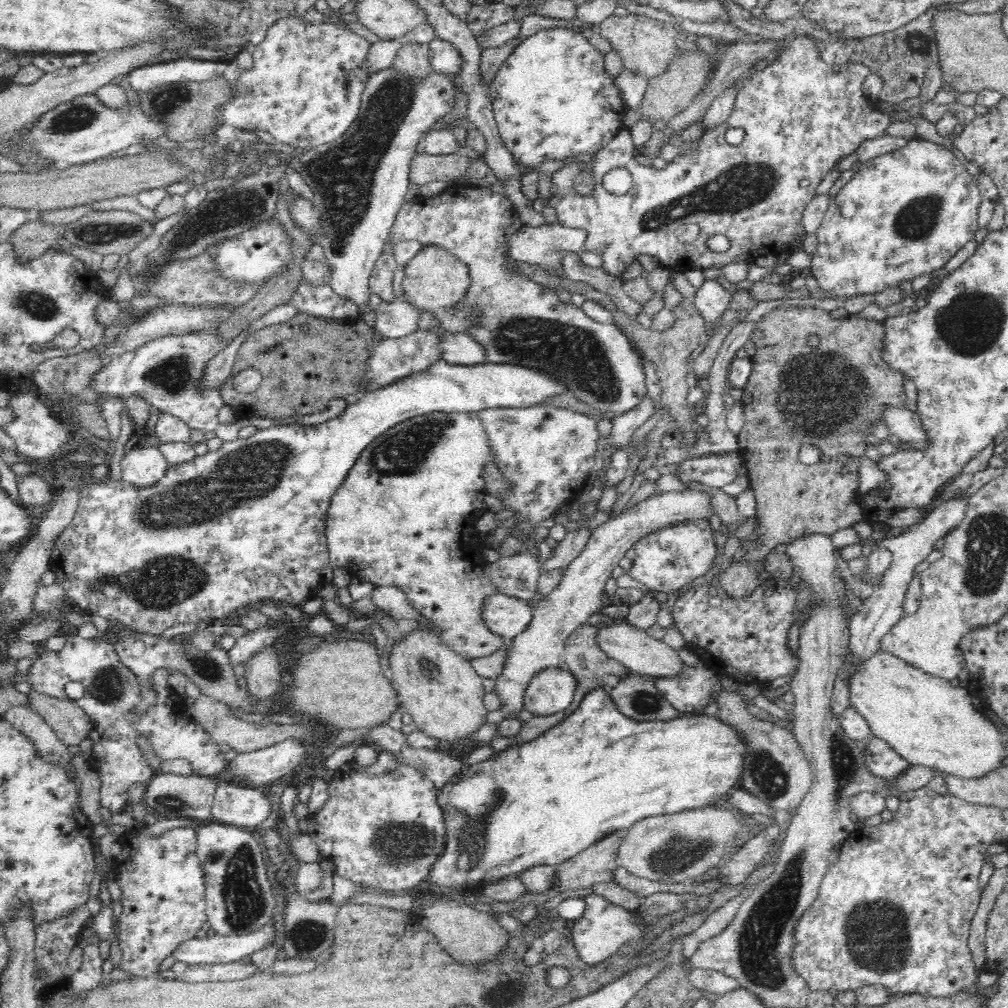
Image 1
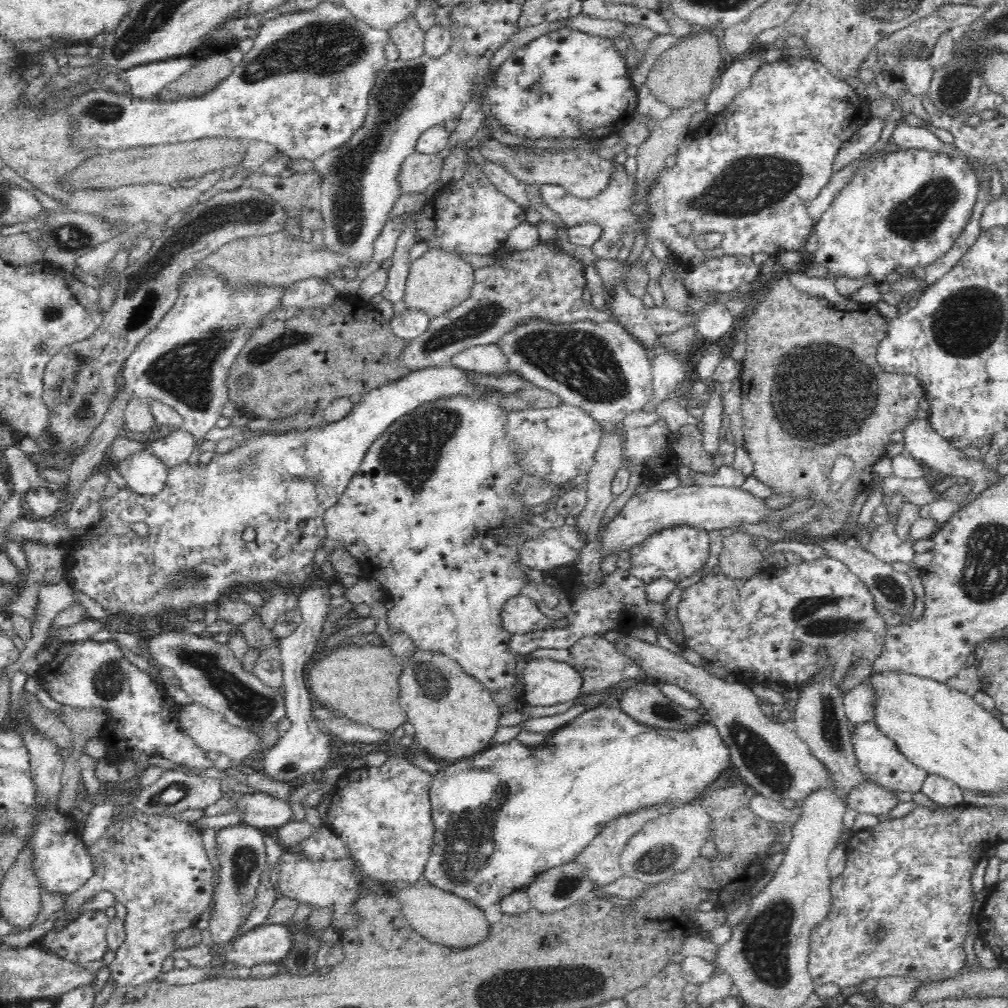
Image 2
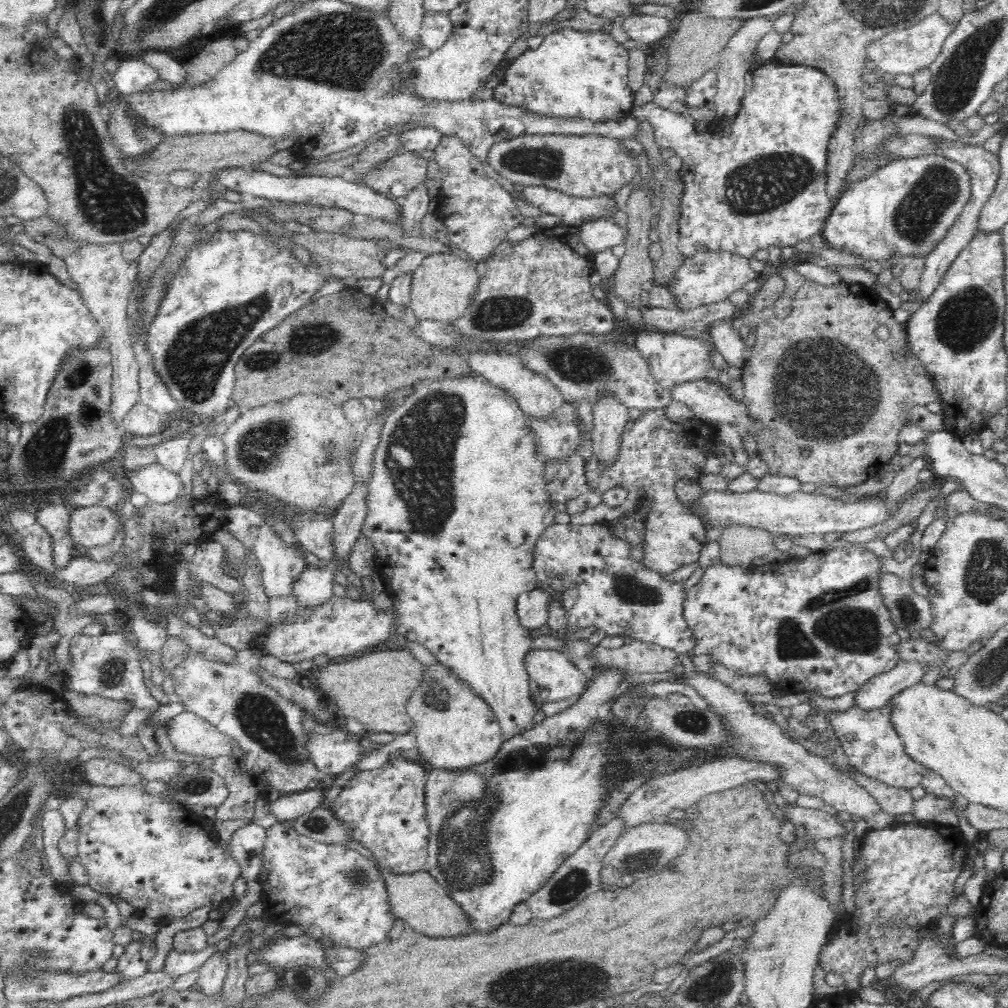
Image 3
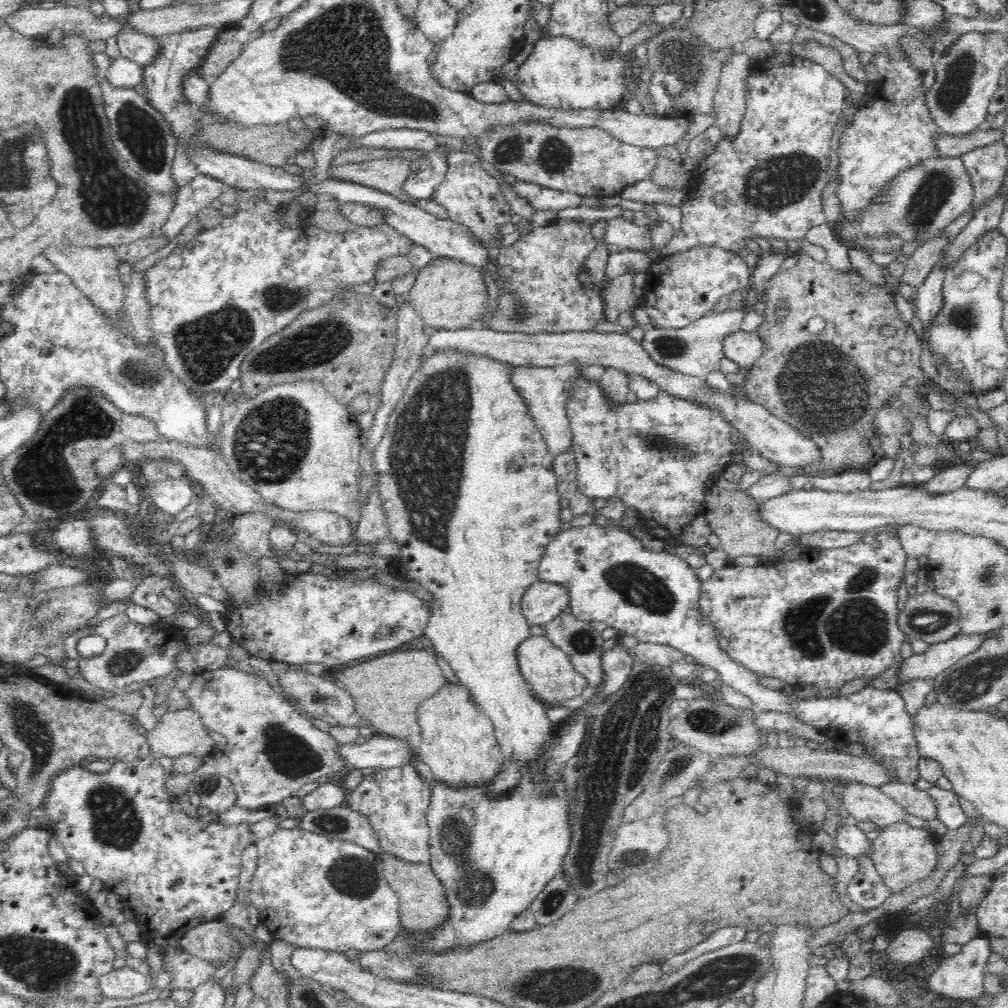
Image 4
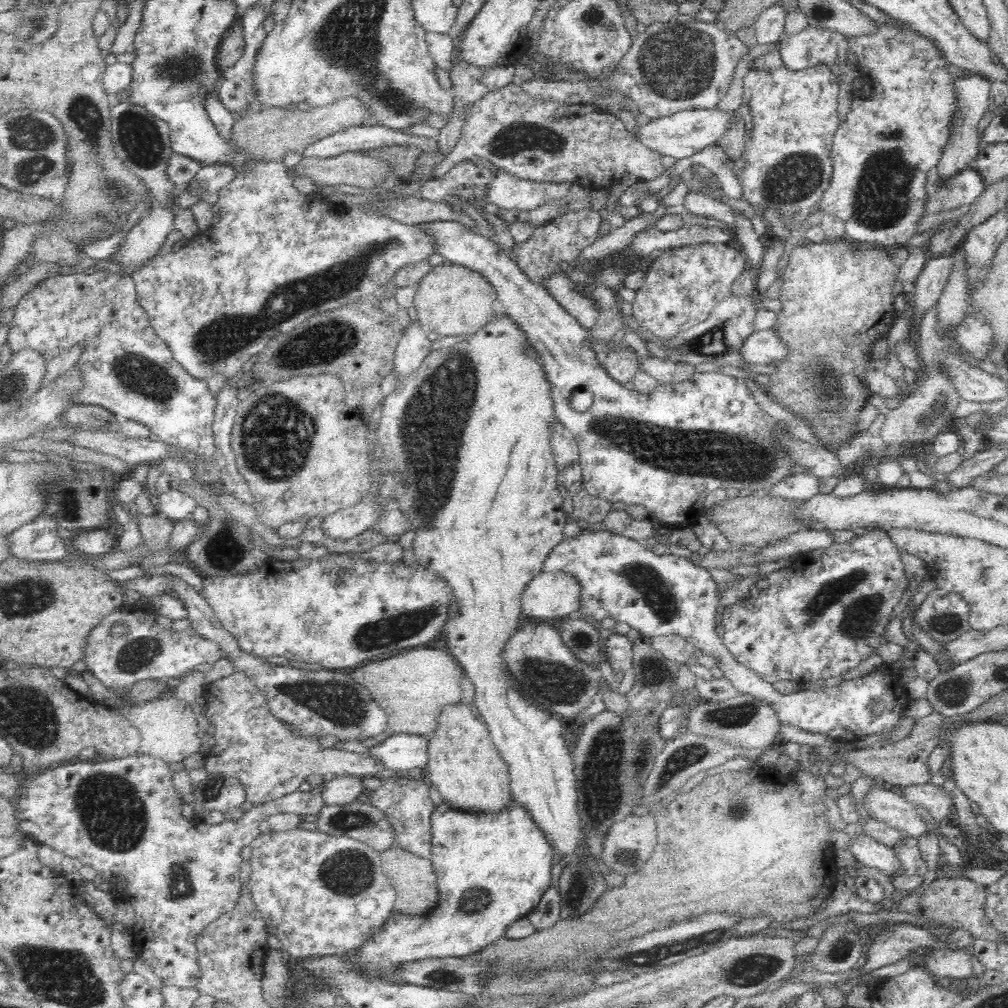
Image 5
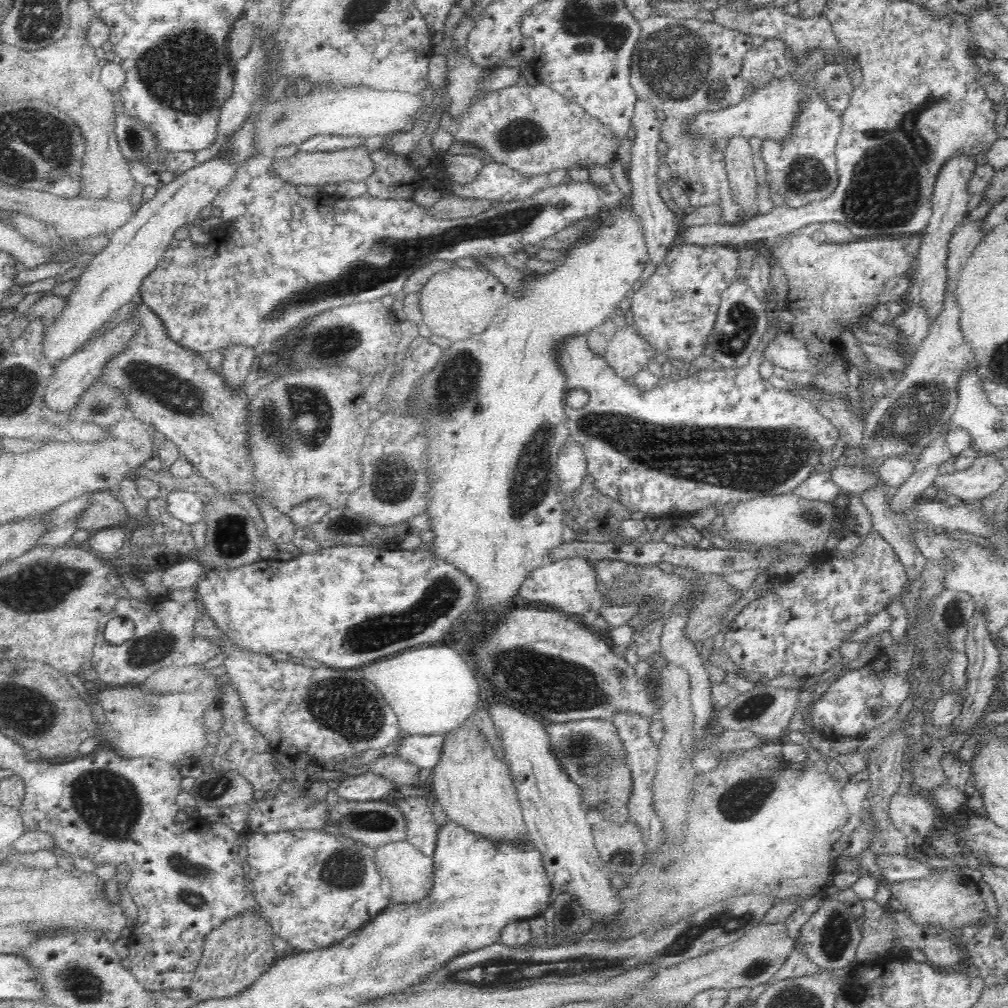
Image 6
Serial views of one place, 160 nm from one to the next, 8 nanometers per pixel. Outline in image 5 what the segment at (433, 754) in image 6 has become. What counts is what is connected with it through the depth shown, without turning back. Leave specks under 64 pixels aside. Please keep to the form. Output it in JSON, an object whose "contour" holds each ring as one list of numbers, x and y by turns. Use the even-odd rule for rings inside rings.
{"contour":[[393,734,368,752,378,757,384,767,396,771,422,774,428,764,427,735]]}

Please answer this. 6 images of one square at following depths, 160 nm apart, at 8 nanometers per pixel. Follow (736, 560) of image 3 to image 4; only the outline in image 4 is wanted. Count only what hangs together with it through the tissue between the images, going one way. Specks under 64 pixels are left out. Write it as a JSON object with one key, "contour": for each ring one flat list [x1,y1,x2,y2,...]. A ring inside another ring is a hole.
{"contour":[[715,484,710,490,707,490,703,503,703,515,708,521,708,525,712,528,712,532,719,537,720,548,732,560,743,555,764,555,774,560,785,553,775,546,776,538,778,538,781,531,766,522,763,514,760,513,764,501,756,500,739,489,733,489,732,491,722,490]]}

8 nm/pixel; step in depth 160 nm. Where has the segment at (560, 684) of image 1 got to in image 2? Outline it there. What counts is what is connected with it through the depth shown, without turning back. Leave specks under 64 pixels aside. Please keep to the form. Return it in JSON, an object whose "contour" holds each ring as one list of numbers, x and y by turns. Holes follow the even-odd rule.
{"contour":[[536,658,525,663,522,704,552,706,573,701,582,694,584,679,571,662]]}

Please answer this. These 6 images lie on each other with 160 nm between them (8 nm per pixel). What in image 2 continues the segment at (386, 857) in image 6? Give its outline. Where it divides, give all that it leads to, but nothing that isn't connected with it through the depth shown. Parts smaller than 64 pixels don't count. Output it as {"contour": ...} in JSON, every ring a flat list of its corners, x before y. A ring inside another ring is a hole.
{"contour":[[420,879,413,883,413,886,406,885,393,894,399,902,400,912,404,915,406,922,428,942,452,948,464,948,474,946,488,938,490,923,479,908,468,900,432,885,431,882,422,882]]}

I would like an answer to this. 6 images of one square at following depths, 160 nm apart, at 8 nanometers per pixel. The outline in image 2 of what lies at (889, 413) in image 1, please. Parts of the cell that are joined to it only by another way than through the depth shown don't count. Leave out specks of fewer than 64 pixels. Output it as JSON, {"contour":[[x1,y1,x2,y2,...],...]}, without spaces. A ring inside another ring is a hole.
{"contour":[[928,418,916,419,907,429,903,431,903,442,908,452,912,454,912,459,921,462,924,467,931,473,933,479,941,477,964,478,966,484,970,487,970,496,968,503,978,499,987,489,999,484,1005,476,998,472,997,468,986,468,984,460,978,455,977,458,968,458,964,451,956,448,948,442,946,437,938,434,936,429,932,427]]}

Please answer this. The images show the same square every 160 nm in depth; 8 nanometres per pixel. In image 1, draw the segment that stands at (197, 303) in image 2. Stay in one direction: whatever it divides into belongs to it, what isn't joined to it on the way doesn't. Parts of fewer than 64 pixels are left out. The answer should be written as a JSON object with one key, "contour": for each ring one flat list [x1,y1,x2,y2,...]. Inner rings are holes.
{"contour":[[208,322,199,331,160,335,148,339,135,349,114,357,95,377,95,389,103,398,140,397,149,405,182,419,192,430,212,432,218,428,218,410,225,405,221,389,202,387,208,362,228,348,231,341,220,333,222,322]]}

